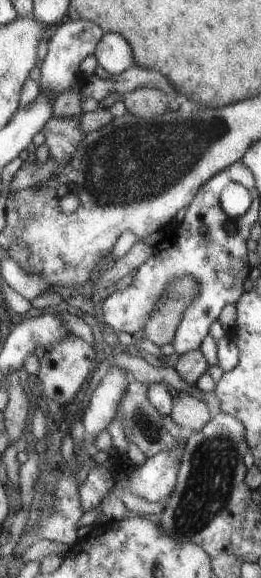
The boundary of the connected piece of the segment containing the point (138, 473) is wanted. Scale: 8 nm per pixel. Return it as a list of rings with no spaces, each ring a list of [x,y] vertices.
[[[174,437],[176,445],[170,451],[160,451],[148,458],[142,467],[136,467],[128,481],[118,481],[115,488],[134,493],[146,501],[166,500],[174,491],[187,439]]]

